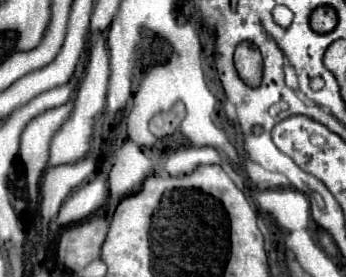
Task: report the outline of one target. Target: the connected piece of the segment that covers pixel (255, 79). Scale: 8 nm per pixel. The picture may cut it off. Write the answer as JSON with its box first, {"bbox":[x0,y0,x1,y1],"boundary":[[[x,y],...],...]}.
{"bbox":[235,41,263,87],"boundary":[[[243,41],[241,45],[237,45],[237,49],[235,49],[235,67],[239,71],[239,77],[249,87],[257,87],[261,83],[263,59],[261,59],[259,49],[253,43]]]}

